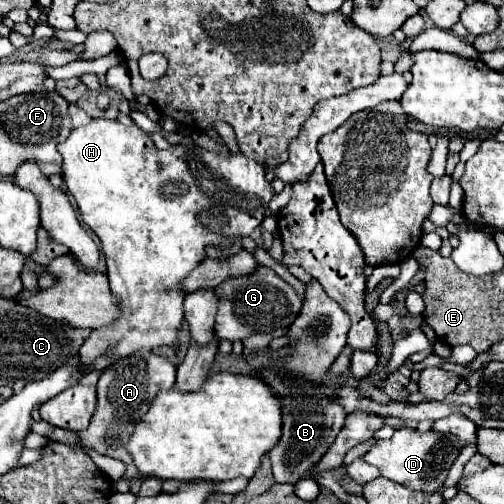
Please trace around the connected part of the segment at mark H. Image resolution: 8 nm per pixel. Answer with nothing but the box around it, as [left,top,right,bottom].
[59,119,277,371]

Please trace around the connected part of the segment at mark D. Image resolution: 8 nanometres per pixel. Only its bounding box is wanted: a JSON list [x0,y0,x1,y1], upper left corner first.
[363,427,459,493]

